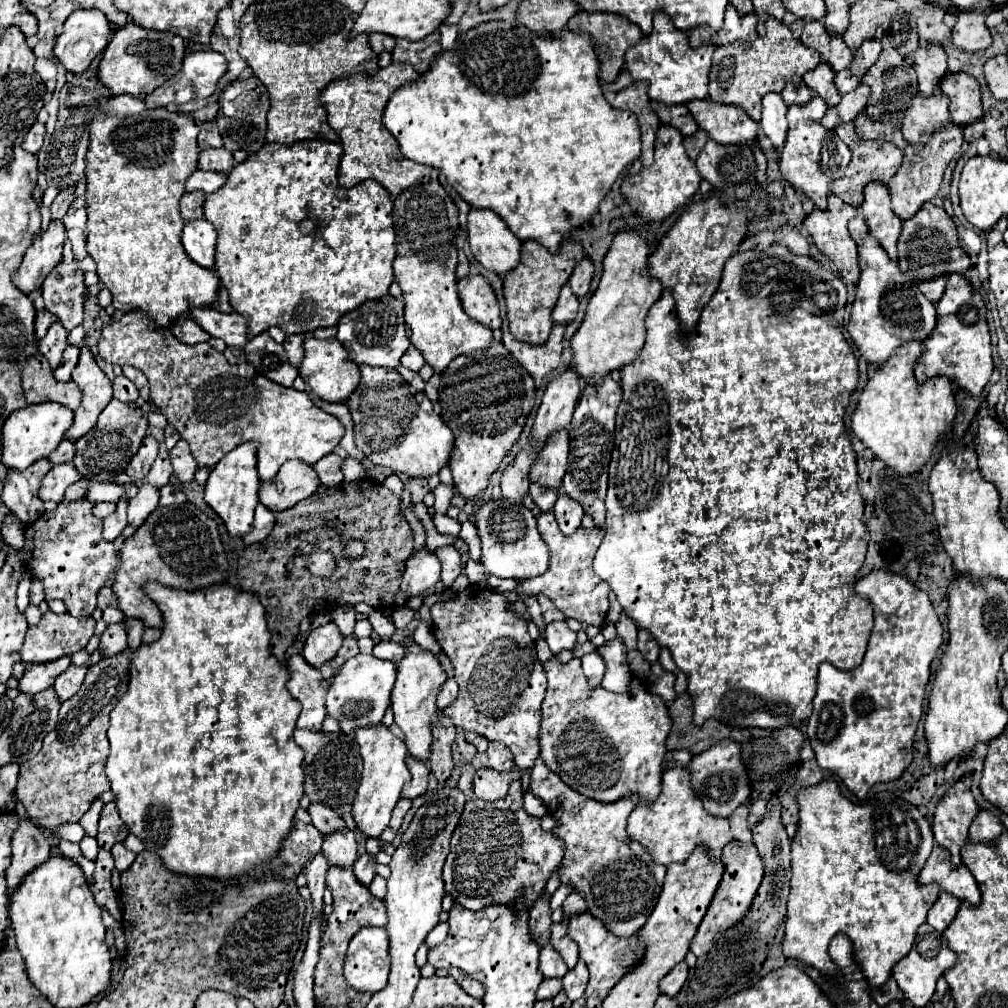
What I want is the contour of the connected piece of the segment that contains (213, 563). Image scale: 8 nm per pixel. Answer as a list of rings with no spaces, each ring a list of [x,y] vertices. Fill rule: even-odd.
[[[193,506],[183,508],[157,508],[137,532],[125,540],[121,548],[121,564],[113,580],[113,590],[119,602],[119,610],[127,618],[139,618],[149,628],[163,628],[163,616],[159,606],[145,594],[143,586],[155,580],[169,588],[183,588],[195,592],[207,586],[219,586],[225,582],[227,556],[219,540],[219,530],[213,520],[195,510]]]

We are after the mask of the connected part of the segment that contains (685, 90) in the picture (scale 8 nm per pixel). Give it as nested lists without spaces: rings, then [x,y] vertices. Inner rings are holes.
[[[659,12],[653,18],[653,32],[643,36],[639,44],[627,50],[625,66],[631,72],[635,82],[639,80],[649,82],[649,98],[653,102],[689,104],[691,100],[707,98],[709,68],[711,68],[713,52],[715,48],[709,44],[703,44],[697,50],[689,48],[687,34],[677,30],[667,14]]]

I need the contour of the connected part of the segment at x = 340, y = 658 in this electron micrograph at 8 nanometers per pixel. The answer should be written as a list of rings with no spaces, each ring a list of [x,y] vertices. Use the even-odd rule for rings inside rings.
[[[347,636],[345,640],[343,640],[343,644],[341,644],[341,648],[339,648],[339,652],[337,652],[337,656],[335,656],[335,662],[337,662],[337,668],[345,662],[345,658],[349,658],[349,656],[357,656],[359,654],[359,646],[357,646],[357,640],[353,638],[353,636]]]

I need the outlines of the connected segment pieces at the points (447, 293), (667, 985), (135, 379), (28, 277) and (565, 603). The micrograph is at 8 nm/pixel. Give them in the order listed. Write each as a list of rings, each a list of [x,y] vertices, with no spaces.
[[[437,180],[405,190],[395,198],[393,206],[397,234],[397,258],[393,270],[405,300],[405,328],[411,344],[423,354],[435,374],[441,374],[453,358],[471,354],[493,342],[493,332],[471,320],[457,296],[457,214],[457,206]]]
[[[679,962],[671,972],[667,972],[667,974],[661,978],[659,990],[661,990],[661,994],[675,996],[675,994],[681,990],[681,986],[683,986],[685,980],[687,980],[687,964],[685,964],[685,962]]]
[[[123,366],[123,374],[129,376],[129,380],[139,388],[141,398],[149,400],[149,382],[147,382],[147,378],[145,378],[143,372],[137,370],[137,368],[131,368],[131,366]]]
[[[51,220],[49,228],[35,234],[31,246],[23,254],[23,262],[15,274],[15,284],[25,294],[37,290],[43,278],[61,260],[65,242],[65,226],[61,220]]]
[[[553,512],[541,514],[537,518],[537,526],[539,526],[539,534],[545,540],[545,544],[549,546],[551,552],[551,560],[549,560],[549,570],[539,576],[539,578],[529,578],[529,580],[521,580],[517,584],[517,592],[525,594],[525,596],[547,596],[553,600],[553,604],[567,616],[567,618],[575,618],[581,624],[591,624],[591,626],[601,626],[605,622],[607,610],[609,610],[609,584],[605,580],[601,580],[591,564],[593,564],[593,556],[599,548],[599,544],[603,542],[605,530],[603,528],[577,528],[577,532],[573,536],[565,536],[559,532],[557,522]]]

